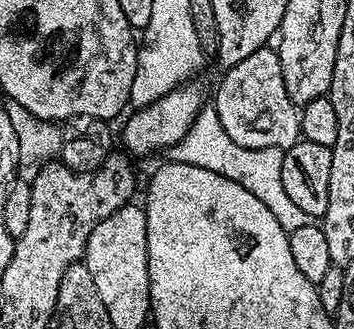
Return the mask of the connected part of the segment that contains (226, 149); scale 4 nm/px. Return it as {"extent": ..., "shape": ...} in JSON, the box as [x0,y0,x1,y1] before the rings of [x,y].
{"extent":[168,108,312,232],"shape":[[[204,108],[196,116],[192,128],[177,142],[170,147],[168,158],[171,162],[183,162],[192,164],[196,168],[208,168],[208,172],[216,172],[228,180],[236,180],[240,188],[248,188],[256,200],[264,200],[276,216],[276,221],[280,223],[280,228],[287,232],[296,228],[304,228],[311,225],[312,219],[300,208],[296,208],[294,201],[288,197],[288,192],[284,192],[284,180],[280,180],[280,168],[282,167],[283,150],[280,148],[244,148],[224,132],[220,124],[220,116],[212,108]]]}

